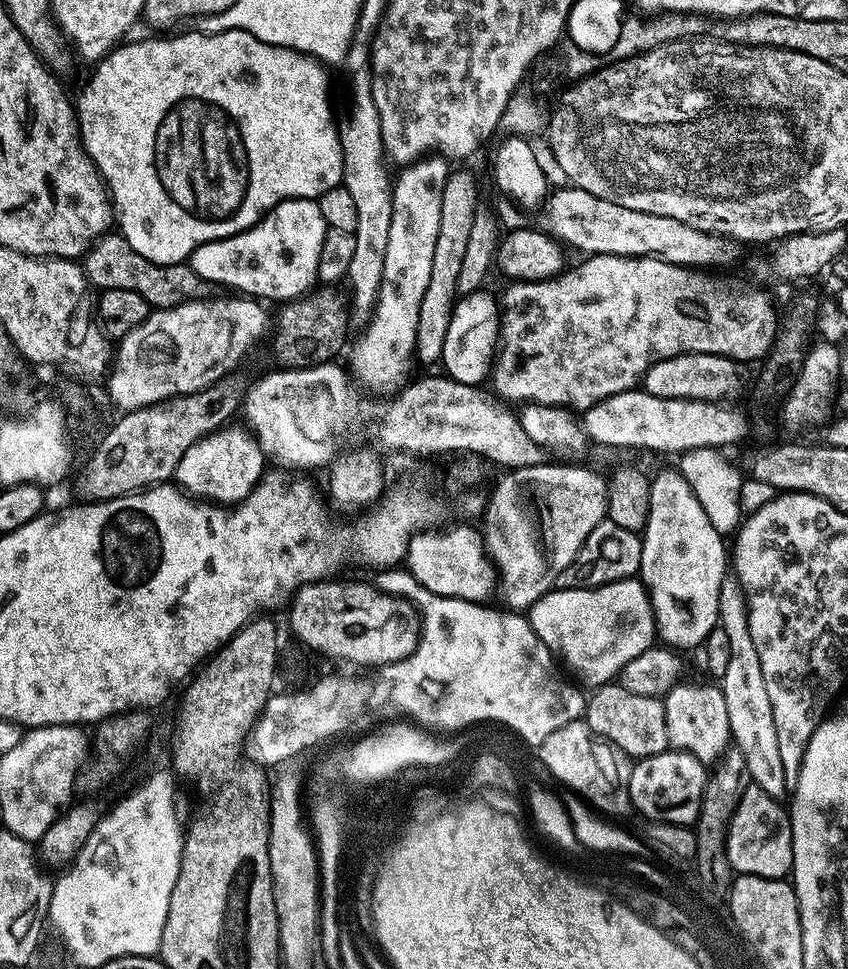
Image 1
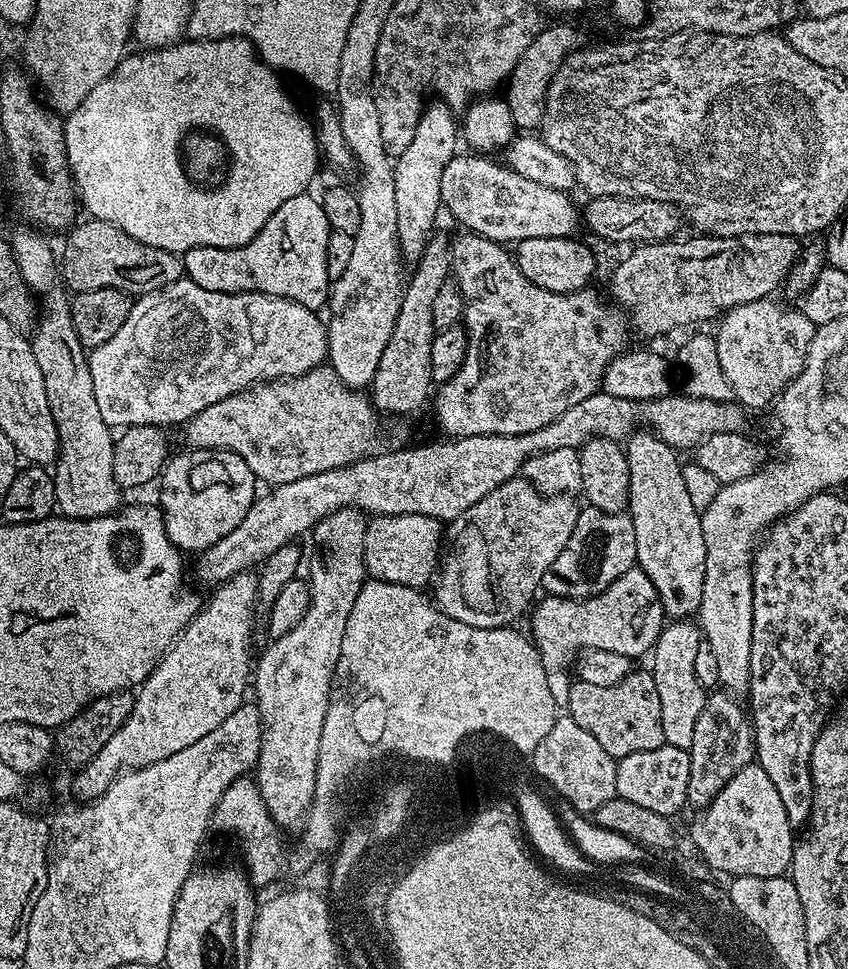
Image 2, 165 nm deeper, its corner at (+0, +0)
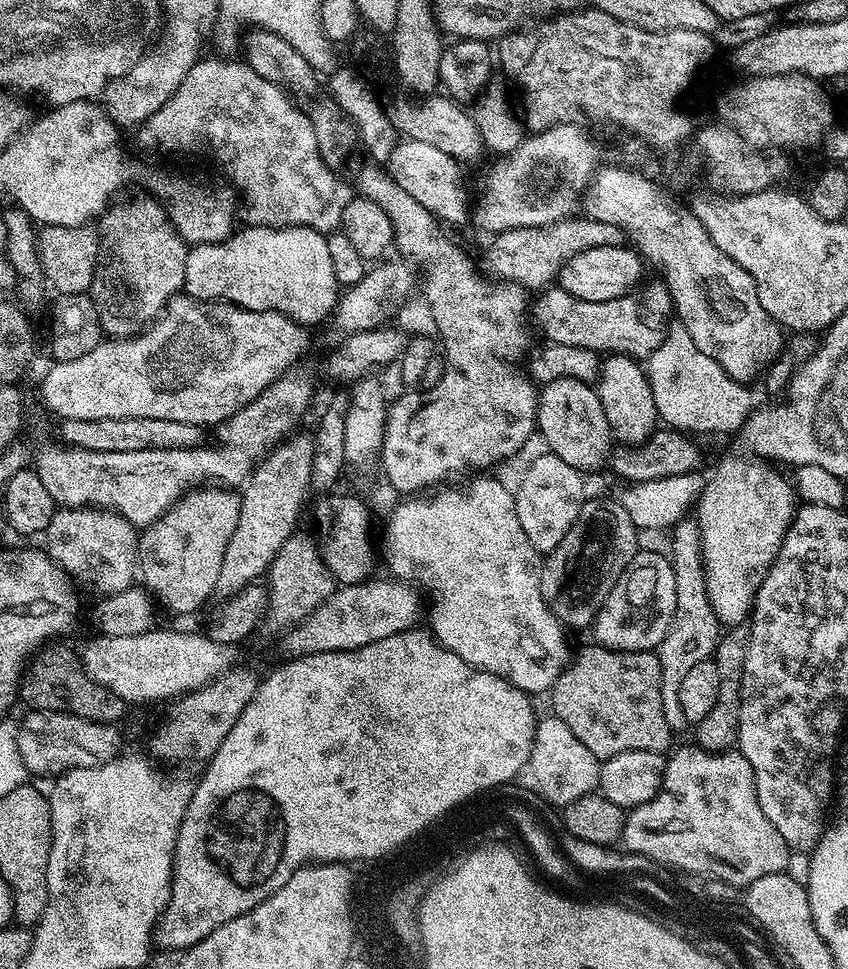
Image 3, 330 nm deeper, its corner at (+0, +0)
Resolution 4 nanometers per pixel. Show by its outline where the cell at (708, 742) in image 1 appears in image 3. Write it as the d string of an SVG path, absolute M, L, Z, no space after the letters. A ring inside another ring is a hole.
M684 518L671 529L672 552L670 559L676 583L676 605L667 634L658 649L660 677L662 678L662 710L673 733L680 734L688 720L678 700L678 690L685 675L695 663L709 659L716 651L722 635L722 625L710 606L708 587L704 577L704 559L700 549L700 526L695 519Z

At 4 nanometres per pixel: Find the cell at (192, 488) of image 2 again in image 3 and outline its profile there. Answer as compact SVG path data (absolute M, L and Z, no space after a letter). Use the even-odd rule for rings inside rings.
M201 486L184 493L164 515L139 533L138 572L143 587L172 612L192 612L202 607L204 599L217 591L222 558L230 534L238 526L239 513L240 492L231 487Z

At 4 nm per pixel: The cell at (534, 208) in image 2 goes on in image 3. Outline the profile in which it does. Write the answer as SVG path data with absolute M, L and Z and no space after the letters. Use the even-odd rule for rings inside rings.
M407 138L401 139L390 150L386 163L388 175L414 198L426 210L436 217L437 221L449 220L452 224L460 224L470 216L470 202L468 206L468 188L464 185L465 170L454 157L444 154L429 143L418 142Z

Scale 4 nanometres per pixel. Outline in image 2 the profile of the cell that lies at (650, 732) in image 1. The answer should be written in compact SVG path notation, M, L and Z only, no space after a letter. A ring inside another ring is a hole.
M634 670L614 686L594 686L582 679L577 679L575 683L566 688L567 715L572 716L582 730L594 734L606 754L619 758L638 754L642 750L658 750L664 745L662 702L651 671Z

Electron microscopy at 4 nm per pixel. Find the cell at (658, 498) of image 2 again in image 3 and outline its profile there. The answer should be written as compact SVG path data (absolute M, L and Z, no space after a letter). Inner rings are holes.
M621 354L609 355L601 363L598 377L598 391L602 410L606 410L606 422L613 437L624 446L643 444L658 428L652 383L648 381L647 371L636 364L639 363L633 357Z

